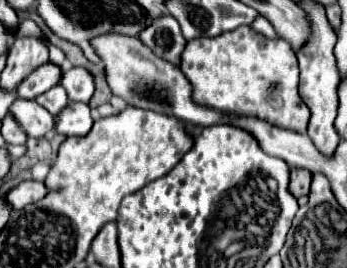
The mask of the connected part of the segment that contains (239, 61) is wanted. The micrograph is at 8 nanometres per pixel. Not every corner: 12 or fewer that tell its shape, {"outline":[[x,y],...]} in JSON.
{"outline":[[251,28],[189,40],[193,102],[307,132],[297,56]]}

